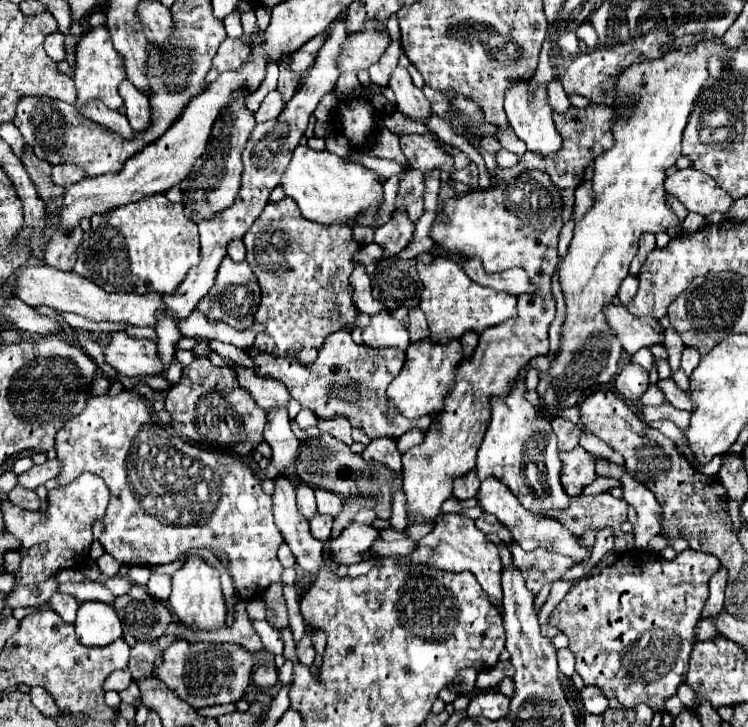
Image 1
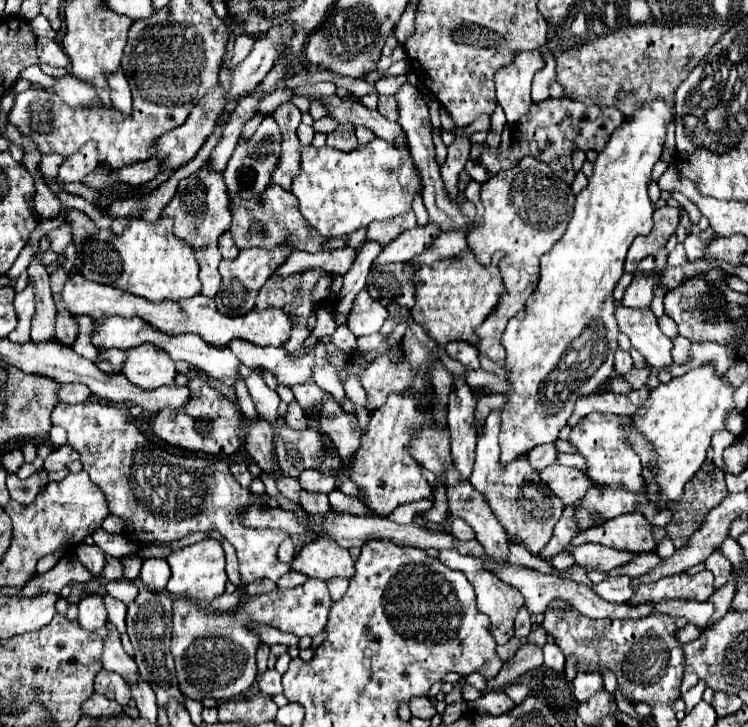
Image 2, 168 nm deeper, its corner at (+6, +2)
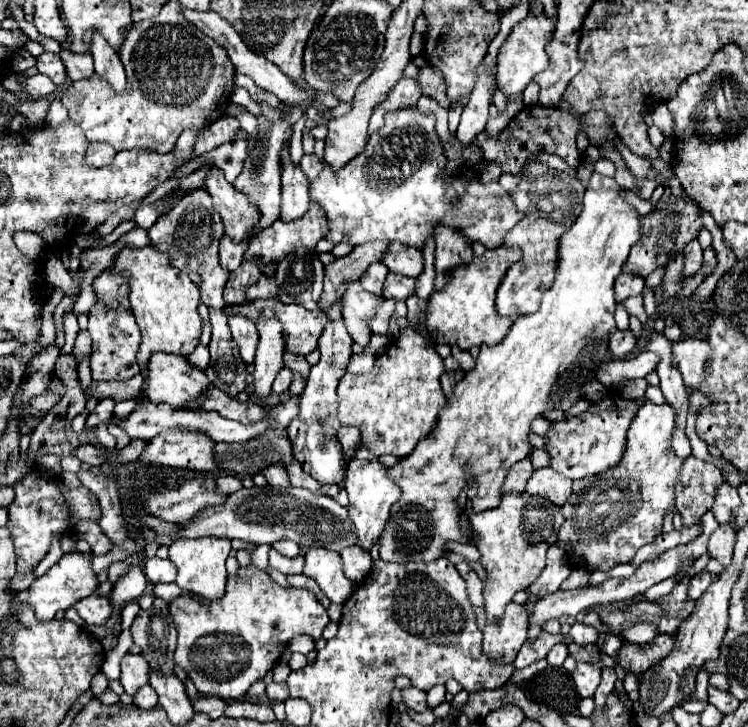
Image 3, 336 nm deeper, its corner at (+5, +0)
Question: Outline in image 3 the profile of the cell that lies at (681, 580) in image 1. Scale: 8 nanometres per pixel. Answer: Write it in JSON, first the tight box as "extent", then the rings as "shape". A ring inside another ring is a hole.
{"extent":[689,570,715,596],"shape":[[[701,570],[689,584],[689,596],[701,596],[713,580],[715,580],[715,574],[711,574],[709,570]]]}

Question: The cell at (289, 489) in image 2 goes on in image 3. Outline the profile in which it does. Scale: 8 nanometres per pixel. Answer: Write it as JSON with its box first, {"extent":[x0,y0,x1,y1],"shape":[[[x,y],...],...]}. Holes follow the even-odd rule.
{"extent":[261,462,289,486],"shape":[[[279,462],[267,466],[261,474],[267,478],[267,482],[269,482],[271,486],[289,486],[289,482],[287,482],[287,472],[285,472],[285,468],[283,468]]]}

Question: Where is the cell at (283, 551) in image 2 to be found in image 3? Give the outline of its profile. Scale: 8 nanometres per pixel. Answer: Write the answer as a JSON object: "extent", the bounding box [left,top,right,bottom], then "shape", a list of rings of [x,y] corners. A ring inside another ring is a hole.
{"extent":[271,540,301,556],"shape":[[[279,540],[279,542],[275,542],[275,544],[271,544],[277,552],[281,552],[281,554],[285,554],[285,556],[297,556],[301,550],[299,550],[299,546],[295,544],[295,542],[291,542],[291,540]]]}

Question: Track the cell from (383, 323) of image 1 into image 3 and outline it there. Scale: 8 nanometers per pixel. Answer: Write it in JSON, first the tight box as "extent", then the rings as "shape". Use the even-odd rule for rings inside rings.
{"extent":[341,282,383,348],"shape":[[[349,282],[343,296],[341,296],[343,322],[345,322],[353,342],[357,342],[363,348],[367,348],[369,338],[371,338],[371,328],[365,320],[375,318],[381,302],[383,302],[381,298],[363,290],[359,286],[359,282]]]}

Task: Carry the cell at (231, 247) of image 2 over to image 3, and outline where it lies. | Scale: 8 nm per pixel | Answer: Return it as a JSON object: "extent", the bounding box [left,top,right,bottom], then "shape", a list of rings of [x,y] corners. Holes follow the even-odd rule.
{"extent":[219,234,249,272],"shape":[[[227,234],[221,238],[221,244],[219,244],[219,258],[221,258],[221,266],[227,268],[229,272],[237,270],[245,258],[245,252],[249,248],[249,242],[247,240],[241,240],[241,242],[233,242]]]}

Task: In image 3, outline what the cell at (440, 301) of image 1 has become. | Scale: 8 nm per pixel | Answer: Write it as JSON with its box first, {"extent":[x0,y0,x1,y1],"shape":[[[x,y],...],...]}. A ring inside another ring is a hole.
{"extent":[427,246,521,350],"shape":[[[501,246],[495,250],[485,250],[483,256],[473,258],[471,266],[463,266],[455,270],[449,278],[449,284],[443,292],[433,292],[427,300],[427,332],[435,340],[435,344],[459,346],[461,350],[469,350],[471,346],[481,344],[497,344],[505,338],[511,318],[499,316],[495,308],[497,288],[501,286],[505,272],[511,264],[519,262],[521,250],[517,246]]]}

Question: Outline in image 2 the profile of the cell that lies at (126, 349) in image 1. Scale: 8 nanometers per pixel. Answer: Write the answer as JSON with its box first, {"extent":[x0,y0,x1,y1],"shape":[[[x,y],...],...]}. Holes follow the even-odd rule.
{"extent":[122,342,176,388],"shape":[[[146,342],[136,348],[128,348],[124,350],[124,356],[122,374],[132,384],[142,388],[158,388],[170,386],[174,382],[176,370],[172,358],[160,348],[154,348],[154,344]]]}

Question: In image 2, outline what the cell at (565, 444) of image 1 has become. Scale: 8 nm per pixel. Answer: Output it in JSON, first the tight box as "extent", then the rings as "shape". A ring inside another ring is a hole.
{"extent":[528,442,558,470],"shape":[[[554,442],[540,444],[540,446],[536,446],[536,448],[532,448],[532,450],[528,452],[528,460],[530,460],[530,464],[534,466],[534,470],[542,470],[542,468],[554,464],[556,458],[558,458],[558,450],[556,450]]]}

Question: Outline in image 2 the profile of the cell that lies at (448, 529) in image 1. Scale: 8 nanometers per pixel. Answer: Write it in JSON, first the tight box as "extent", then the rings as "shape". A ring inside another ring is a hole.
{"extent":[438,548,524,644],"shape":[[[458,548],[440,550],[438,560],[442,560],[442,564],[446,564],[448,568],[452,568],[452,570],[462,570],[462,572],[466,574],[466,578],[470,580],[470,584],[472,584],[474,590],[476,590],[478,610],[484,612],[484,614],[488,614],[488,618],[490,618],[490,630],[492,630],[492,636],[494,636],[496,644],[506,644],[506,642],[514,636],[514,618],[516,618],[518,608],[524,604],[522,594],[520,594],[516,588],[512,588],[510,584],[504,584],[494,572],[486,570],[480,558],[462,554]]]}

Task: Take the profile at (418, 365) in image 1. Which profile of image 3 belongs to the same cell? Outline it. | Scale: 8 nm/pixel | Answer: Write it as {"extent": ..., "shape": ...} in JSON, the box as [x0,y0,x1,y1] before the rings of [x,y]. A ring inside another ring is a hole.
{"extent":[345,448,399,552],"shape":[[[359,448],[359,454],[349,462],[347,466],[347,476],[345,476],[345,490],[349,494],[349,518],[355,524],[357,530],[357,546],[363,548],[365,552],[371,550],[371,546],[377,542],[379,534],[383,532],[383,526],[387,524],[389,510],[391,506],[399,500],[399,486],[391,482],[387,468],[379,464],[377,456],[369,454],[367,448]]]}

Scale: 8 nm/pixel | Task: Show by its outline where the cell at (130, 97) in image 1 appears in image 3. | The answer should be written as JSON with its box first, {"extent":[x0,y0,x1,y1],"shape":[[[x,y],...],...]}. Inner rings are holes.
{"extent":[91,34,125,90],"shape":[[[93,34],[91,54],[95,60],[95,72],[105,78],[113,90],[123,90],[125,86],[125,68],[119,60],[119,54],[109,46],[101,34]]]}

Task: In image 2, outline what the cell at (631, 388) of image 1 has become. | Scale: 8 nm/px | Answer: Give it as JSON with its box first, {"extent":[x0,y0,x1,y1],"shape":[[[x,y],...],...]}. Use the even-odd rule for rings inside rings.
{"extent":[614,348,634,376],"shape":[[[618,348],[614,370],[616,370],[620,376],[624,376],[624,374],[628,374],[632,368],[634,368],[634,366],[632,366],[632,358],[630,358],[630,354],[628,354],[628,352],[622,352],[622,350]]]}

